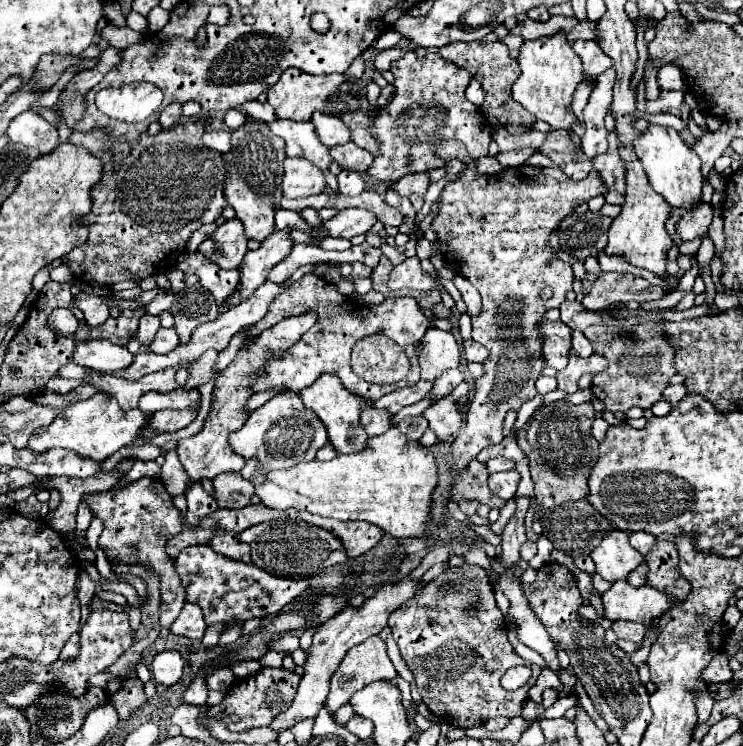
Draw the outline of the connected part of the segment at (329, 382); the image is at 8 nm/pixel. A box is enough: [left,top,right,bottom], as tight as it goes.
[308,375,368,453]

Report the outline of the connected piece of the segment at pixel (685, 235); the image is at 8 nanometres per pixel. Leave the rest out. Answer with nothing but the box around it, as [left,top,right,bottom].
[676,203,712,241]

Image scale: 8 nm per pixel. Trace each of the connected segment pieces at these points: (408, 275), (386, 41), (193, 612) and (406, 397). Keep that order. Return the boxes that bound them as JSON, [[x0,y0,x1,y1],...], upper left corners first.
[[388,257,442,291],[373,30,403,52],[170,603,206,639],[372,381,432,415]]

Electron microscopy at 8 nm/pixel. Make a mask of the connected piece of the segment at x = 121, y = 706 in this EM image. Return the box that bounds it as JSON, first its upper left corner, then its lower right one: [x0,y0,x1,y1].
[112,679,148,721]

